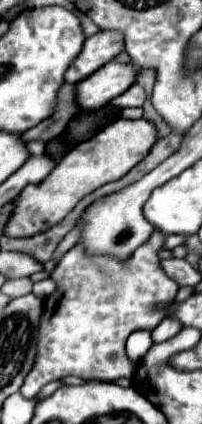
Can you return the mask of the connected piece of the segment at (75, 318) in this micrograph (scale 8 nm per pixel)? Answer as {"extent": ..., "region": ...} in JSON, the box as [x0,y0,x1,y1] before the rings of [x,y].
{"extent":[20,231,178,399],"region":[[[154,231],[152,237],[138,247],[128,263],[120,263],[108,257],[88,257],[82,247],[74,245],[54,267],[50,279],[56,283],[56,291],[44,299],[44,311],[40,315],[38,327],[38,345],[36,345],[36,363],[28,373],[20,393],[32,399],[42,385],[56,381],[66,375],[74,375],[80,379],[100,379],[100,381],[116,381],[116,379],[132,379],[134,377],[134,363],[126,355],[126,339],[134,331],[150,331],[162,321],[162,311],[154,309],[160,301],[172,301],[176,297],[178,285],[162,271],[158,251],[162,249],[164,235]]]}

